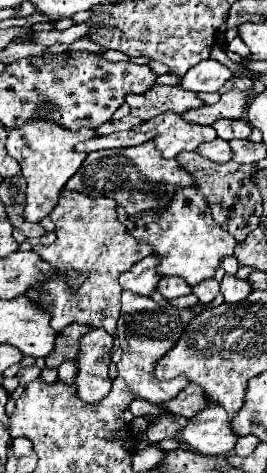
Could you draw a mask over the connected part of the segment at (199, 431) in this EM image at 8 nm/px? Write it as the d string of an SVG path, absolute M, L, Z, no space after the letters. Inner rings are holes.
M211 406L199 412L177 436L185 448L201 452L205 456L229 454L237 442L237 434L231 430L231 418L225 408Z

